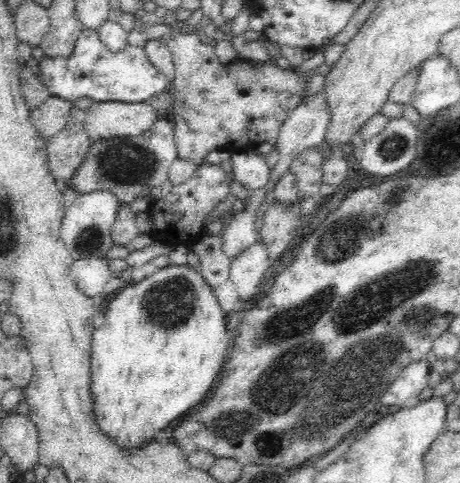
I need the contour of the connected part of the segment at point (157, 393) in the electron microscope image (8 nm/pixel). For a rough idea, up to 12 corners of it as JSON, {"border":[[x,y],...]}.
{"border":[[166,266],[109,300],[98,424],[138,448],[209,394],[226,314]]}

